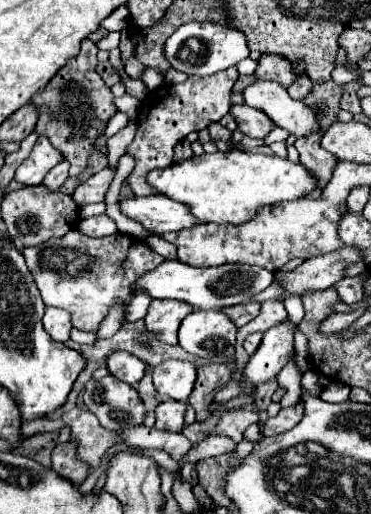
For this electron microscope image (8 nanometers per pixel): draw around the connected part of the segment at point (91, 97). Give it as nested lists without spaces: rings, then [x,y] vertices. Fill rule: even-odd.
[[[89,39],[81,41],[81,51],[69,59],[55,77],[47,83],[45,91],[37,95],[35,105],[37,107],[49,107],[49,119],[43,119],[43,135],[51,141],[55,149],[63,153],[63,157],[71,163],[69,175],[77,177],[85,165],[87,157],[93,151],[93,143],[97,137],[101,137],[107,119],[117,111],[113,105],[113,93],[105,87],[103,79],[95,73],[97,65],[97,45]],[[95,127],[97,135],[91,137],[91,129]]]

